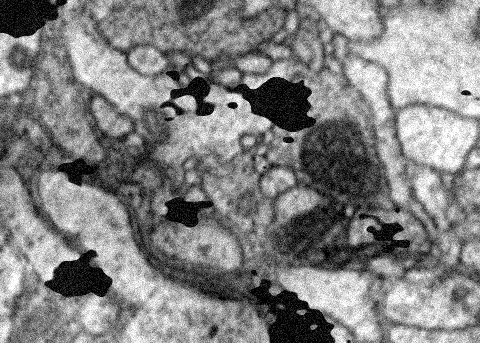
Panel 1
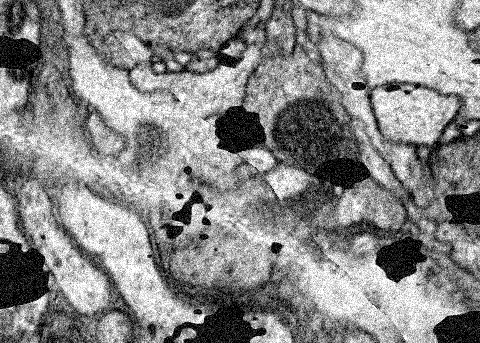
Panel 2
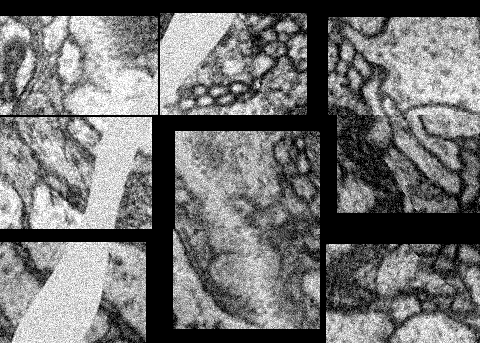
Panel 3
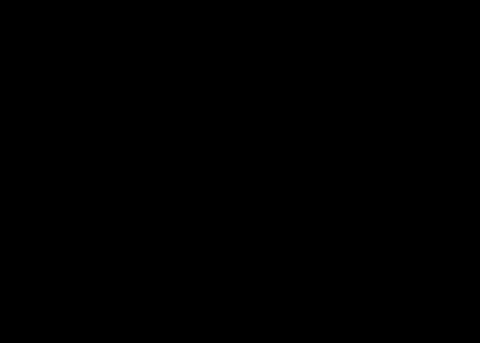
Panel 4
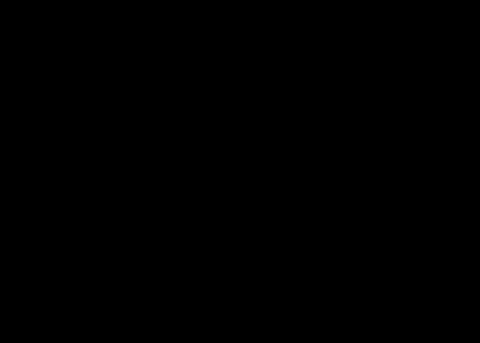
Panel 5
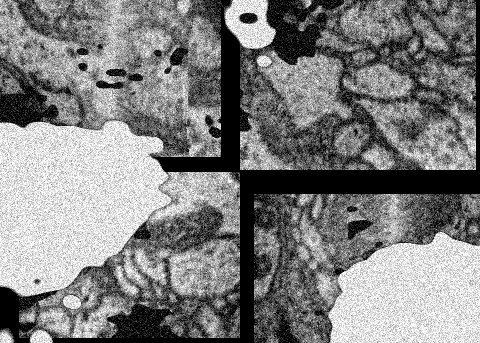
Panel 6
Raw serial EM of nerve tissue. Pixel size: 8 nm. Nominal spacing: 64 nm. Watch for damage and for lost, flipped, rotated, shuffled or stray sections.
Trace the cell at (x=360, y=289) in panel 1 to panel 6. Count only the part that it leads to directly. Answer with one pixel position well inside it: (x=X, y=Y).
(x=309, y=80)

